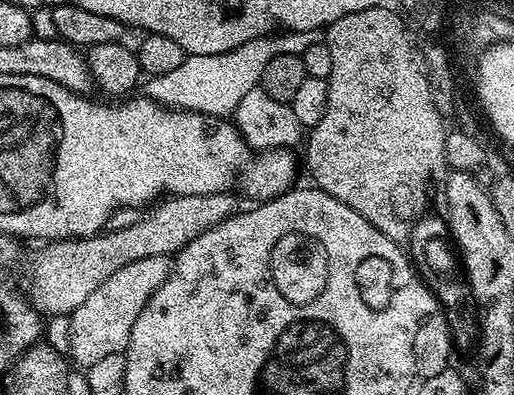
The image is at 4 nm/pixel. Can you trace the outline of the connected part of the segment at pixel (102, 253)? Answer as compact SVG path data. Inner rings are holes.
M235 192L210 194L209 196L176 194L163 200L167 202L160 201L154 205L151 208L153 210L148 209L146 211L148 214L144 218L142 215L132 226L112 229L110 231L112 234L101 232L93 234L89 238L65 238L48 241L44 245L47 247L31 262L31 271L27 274L27 290L25 286L26 297L40 315L63 314L63 316L69 316L74 310L81 308L81 304L85 304L85 299L98 286L105 284L105 280L109 280L109 276L113 276L113 272L125 268L125 264L133 264L133 260L145 260L145 256L174 256L181 248L185 248L185 244L189 244L189 240L197 240L197 236L201 236L201 232L209 232L209 228L232 218L241 210L238 197L240 198L240 195Z

